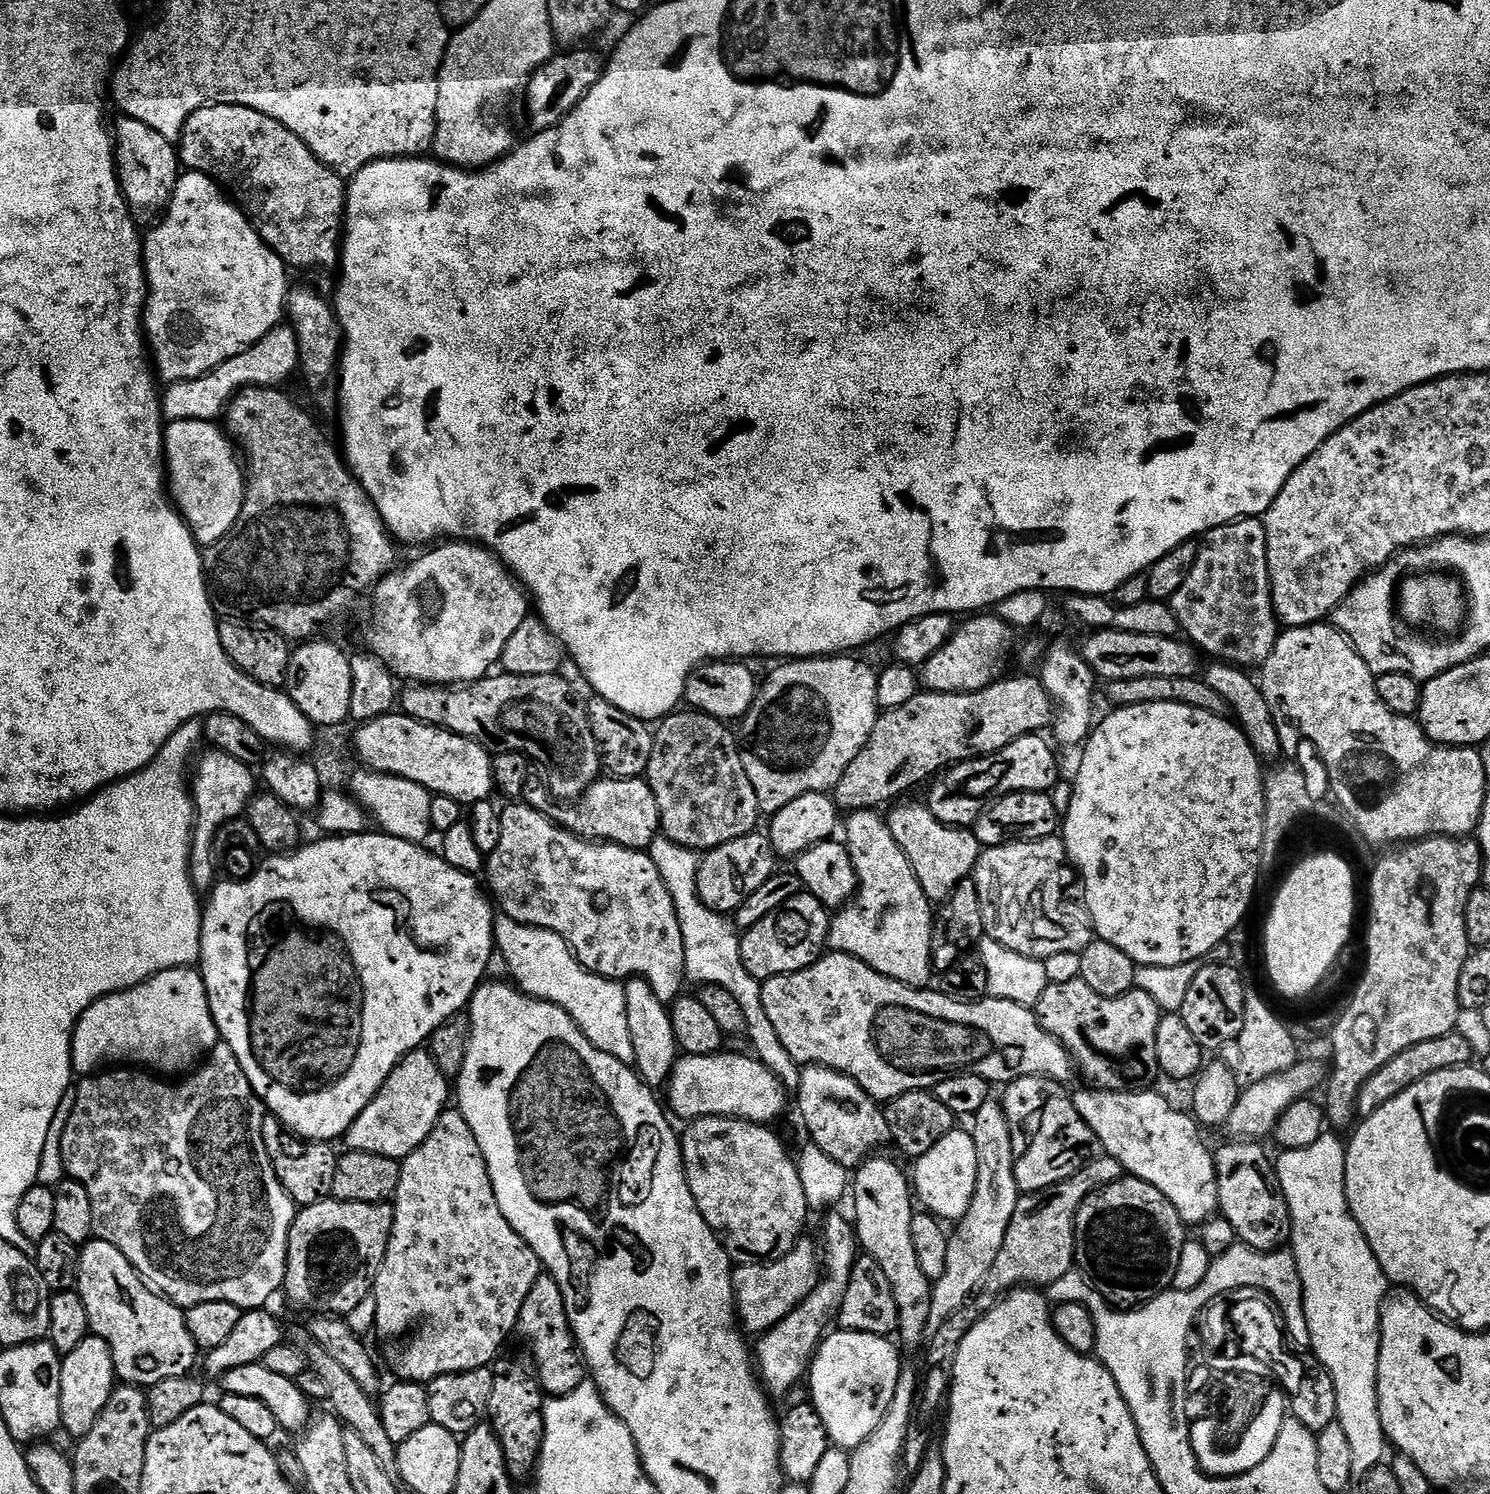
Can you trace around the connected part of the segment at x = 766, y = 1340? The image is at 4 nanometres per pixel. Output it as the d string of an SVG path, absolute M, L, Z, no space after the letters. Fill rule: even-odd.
M828 1214L823 1217L824 1233L818 1239L818 1252L822 1257L822 1275L819 1284L816 1285L805 1300L797 1306L791 1314L782 1322L778 1322L771 1330L763 1333L759 1337L760 1340L754 1344L754 1364L758 1369L758 1379L765 1392L769 1397L784 1396L800 1379L805 1379L806 1373L809 1371L812 1358L816 1354L816 1349L820 1347L825 1335L824 1327L828 1324L828 1319L835 1317L840 1311L840 1303L842 1298L846 1298L846 1286L850 1286L850 1274L852 1268L856 1265L858 1259L858 1241L856 1239L856 1230L851 1219L848 1220L844 1216L832 1216L836 1214Z

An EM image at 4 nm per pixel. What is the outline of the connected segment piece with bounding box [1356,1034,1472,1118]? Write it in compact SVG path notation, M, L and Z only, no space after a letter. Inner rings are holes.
M1453 1034L1434 1038L1430 1042L1418 1042L1418 1046L1410 1046L1410 1050L1402 1050L1402 1054L1390 1058L1390 1062L1386 1062L1386 1066L1382 1066L1382 1070L1378 1070L1378 1074L1374 1074L1374 1078L1370 1078L1366 1086L1362 1086L1356 1103L1357 1117L1363 1118L1374 1114L1374 1110L1386 1106L1390 1098L1398 1098L1398 1094L1410 1090L1410 1086L1422 1082L1422 1078L1430 1078L1430 1074L1438 1070L1465 1067L1471 1061L1468 1059L1472 1056L1472 1044L1466 1037L1460 1035Z

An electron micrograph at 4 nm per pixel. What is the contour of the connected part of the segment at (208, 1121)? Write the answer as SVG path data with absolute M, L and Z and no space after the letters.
M218 1042L212 1048L207 1063L185 1075L179 1082L157 1078L144 1070L104 1070L99 1074L83 1077L75 1085L75 1090L77 1101L69 1121L66 1122L65 1133L62 1134L62 1162L65 1173L86 1186L86 1194L90 1194L94 1210L92 1231L95 1239L110 1242L110 1246L122 1250L122 1254L126 1254L136 1271L155 1291L167 1296L182 1309L193 1308L202 1302L230 1302L241 1310L263 1309L267 1305L264 1303L275 1292L279 1293L283 1289L288 1257L288 1231L296 1217L298 1205L290 1198L290 1194L286 1194L282 1182L278 1182L274 1174L274 1166L270 1166L270 1158L262 1142L262 1122L266 1109L254 1094L238 1058L234 1058L234 1050L230 1050L228 1044Z

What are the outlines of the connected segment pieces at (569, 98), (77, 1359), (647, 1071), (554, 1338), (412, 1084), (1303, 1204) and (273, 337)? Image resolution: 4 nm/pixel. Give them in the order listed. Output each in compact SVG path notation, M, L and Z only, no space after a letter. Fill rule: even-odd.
M580 46L575 50L564 50L553 55L528 80L522 90L524 108L528 111L528 124L533 133L556 128L576 109L578 102L598 86L606 63L605 53L595 52L592 46Z
M90 1334L78 1350L67 1353L60 1361L60 1422L63 1431L68 1431L73 1438L87 1434L117 1384L112 1351L105 1340Z
M639 978L627 981L624 984L624 993L626 994L626 1019L630 1025L630 1042L634 1042L635 1071L649 1088L663 1089L678 1059L678 1045L669 1005L663 1004L654 994L654 990L650 990L647 982Z
M542 1274L535 1286L526 1294L526 1302L520 1311L519 1335L524 1335L532 1343L532 1356L536 1359L535 1375L540 1387L549 1397L565 1396L585 1383L586 1365L577 1345L572 1327L568 1325L566 1306L558 1282L550 1275Z
M418 1047L405 1054L398 1062L398 1066L394 1066L394 1070L388 1075L376 1097L366 1106L366 1110L362 1110L362 1114L358 1114L356 1121L349 1126L346 1133L347 1147L354 1152L382 1154L386 1158L394 1158L402 1162L414 1150L418 1150L418 1146L422 1146L422 1142L426 1142L430 1130L434 1130L438 1118L445 1112L447 1104L444 1103L447 1100L450 1100L449 1077L445 1076L444 1071L432 1061L431 1051L427 1047Z
M1325 1134L1318 1142L1302 1146L1298 1150L1284 1150L1275 1157L1276 1176L1282 1186L1282 1194L1288 1203L1292 1219L1290 1251L1302 1282L1304 1309L1308 1323L1308 1344L1317 1356L1319 1367L1325 1368L1334 1378L1334 1394L1338 1394L1336 1423L1342 1426L1350 1442L1350 1454L1354 1457L1352 1475L1363 1478L1378 1467L1384 1457L1386 1437L1382 1430L1382 1418L1378 1414L1378 1354L1380 1353L1380 1314L1384 1298L1390 1291L1390 1281L1384 1275L1366 1234L1352 1217L1346 1202L1346 1144L1336 1136Z
M281 324L250 348L222 363L214 371L198 379L183 380L169 385L161 397L161 415L167 423L174 421L204 421L217 419L225 406L241 388L277 387L299 367L297 338L291 325Z

